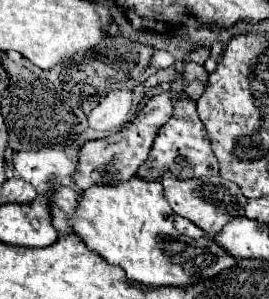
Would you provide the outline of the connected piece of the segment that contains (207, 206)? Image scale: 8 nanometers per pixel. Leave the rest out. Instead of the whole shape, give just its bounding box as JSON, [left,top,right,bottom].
[161,170,247,236]

